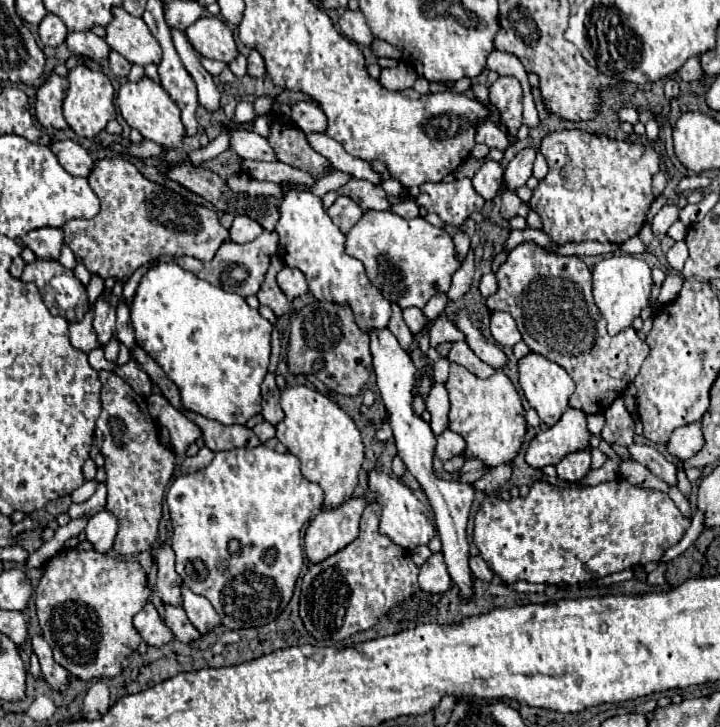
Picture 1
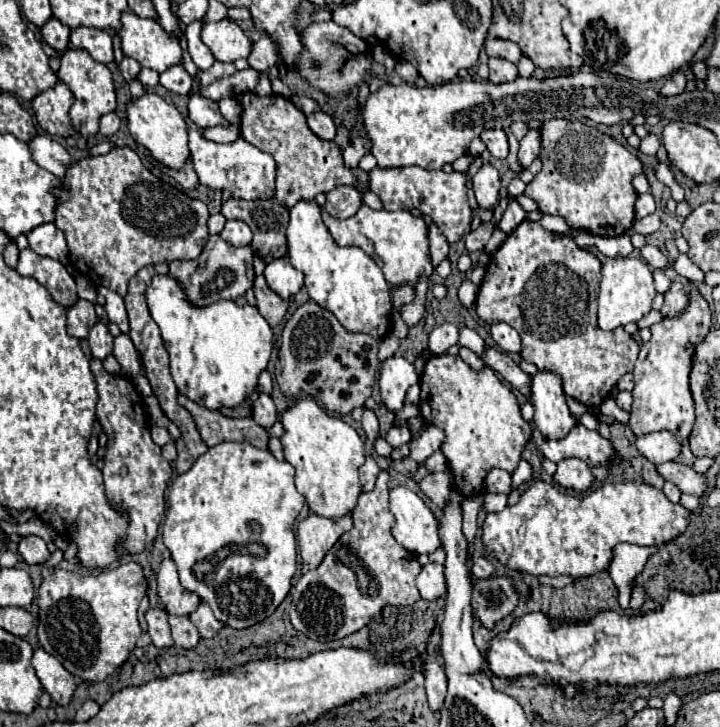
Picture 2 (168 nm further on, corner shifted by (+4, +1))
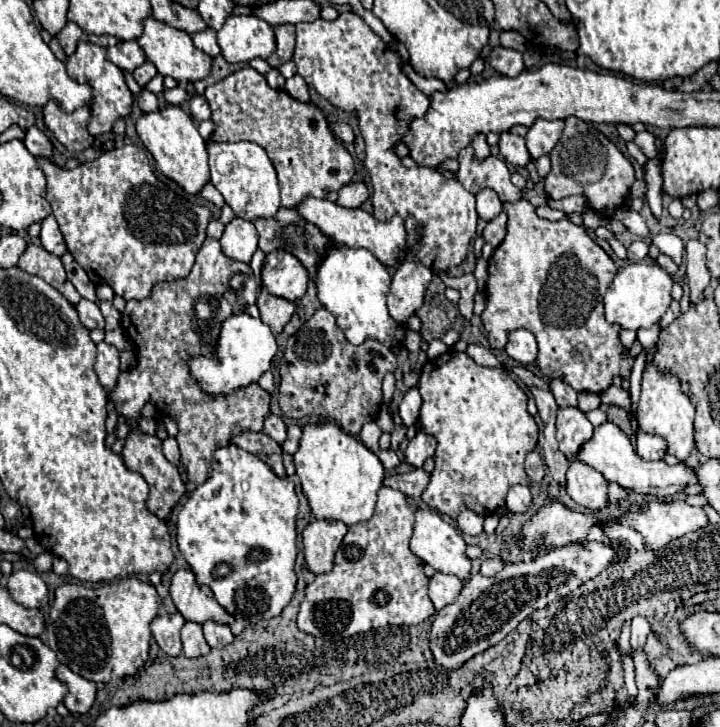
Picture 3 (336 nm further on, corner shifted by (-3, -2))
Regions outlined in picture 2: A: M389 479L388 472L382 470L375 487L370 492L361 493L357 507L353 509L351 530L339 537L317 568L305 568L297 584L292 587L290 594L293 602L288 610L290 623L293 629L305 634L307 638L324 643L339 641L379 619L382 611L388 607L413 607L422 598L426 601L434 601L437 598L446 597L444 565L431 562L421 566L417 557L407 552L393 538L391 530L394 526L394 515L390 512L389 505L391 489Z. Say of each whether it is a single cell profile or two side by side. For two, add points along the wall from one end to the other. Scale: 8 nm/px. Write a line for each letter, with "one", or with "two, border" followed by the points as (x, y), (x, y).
A: two, border (422, 566), (415, 579), (415, 584), (421, 598)

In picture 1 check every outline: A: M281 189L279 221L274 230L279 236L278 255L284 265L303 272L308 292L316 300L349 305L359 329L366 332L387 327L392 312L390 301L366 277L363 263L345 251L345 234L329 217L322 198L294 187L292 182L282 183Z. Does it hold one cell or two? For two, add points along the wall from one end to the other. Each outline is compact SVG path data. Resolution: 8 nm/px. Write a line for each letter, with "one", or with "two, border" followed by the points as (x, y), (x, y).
A: one

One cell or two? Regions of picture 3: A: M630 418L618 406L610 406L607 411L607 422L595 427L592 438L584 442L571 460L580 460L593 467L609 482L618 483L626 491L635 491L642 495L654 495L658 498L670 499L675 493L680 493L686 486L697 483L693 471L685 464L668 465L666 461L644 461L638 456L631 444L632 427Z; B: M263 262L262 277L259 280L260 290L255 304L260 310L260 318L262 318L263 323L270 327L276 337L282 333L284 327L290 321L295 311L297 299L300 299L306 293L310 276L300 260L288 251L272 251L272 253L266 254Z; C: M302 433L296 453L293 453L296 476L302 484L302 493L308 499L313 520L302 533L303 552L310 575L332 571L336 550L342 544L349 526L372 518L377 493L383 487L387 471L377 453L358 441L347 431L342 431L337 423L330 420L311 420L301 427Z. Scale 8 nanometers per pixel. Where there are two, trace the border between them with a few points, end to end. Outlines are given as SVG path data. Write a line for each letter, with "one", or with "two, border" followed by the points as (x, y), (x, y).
A: two, border (607, 422), (613, 422), (627, 437)
B: two, border (260, 286), (262, 285), (273, 294), (294, 302)
C: two, border (313, 519), (337, 519), (349, 525)

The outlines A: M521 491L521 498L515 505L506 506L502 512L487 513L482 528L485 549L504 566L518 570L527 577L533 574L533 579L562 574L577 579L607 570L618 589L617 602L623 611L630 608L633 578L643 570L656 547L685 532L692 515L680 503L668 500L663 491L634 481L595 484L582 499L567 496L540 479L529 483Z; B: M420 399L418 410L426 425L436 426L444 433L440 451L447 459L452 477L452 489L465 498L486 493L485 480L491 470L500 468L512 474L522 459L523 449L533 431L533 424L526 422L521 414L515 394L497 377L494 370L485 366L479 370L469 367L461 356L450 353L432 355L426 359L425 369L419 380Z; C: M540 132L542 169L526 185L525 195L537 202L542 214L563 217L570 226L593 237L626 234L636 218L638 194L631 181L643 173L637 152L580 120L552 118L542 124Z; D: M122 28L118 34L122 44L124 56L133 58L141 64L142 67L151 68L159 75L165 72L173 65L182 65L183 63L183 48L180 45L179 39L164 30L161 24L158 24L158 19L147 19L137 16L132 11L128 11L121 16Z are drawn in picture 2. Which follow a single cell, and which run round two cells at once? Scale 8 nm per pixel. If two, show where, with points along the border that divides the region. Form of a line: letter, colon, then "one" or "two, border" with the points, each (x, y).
A: two, border (655, 547), (653, 545), (643, 546), (622, 541), (611, 550), (607, 569)
B: one
C: one
D: one

